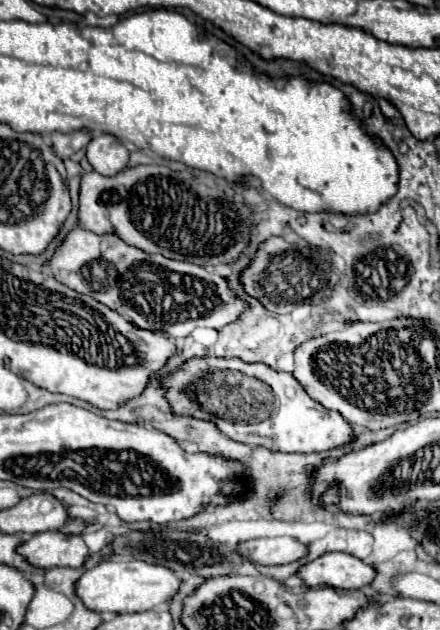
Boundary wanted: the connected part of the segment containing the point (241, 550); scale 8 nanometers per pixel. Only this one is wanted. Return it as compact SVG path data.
M290 536L280 538L256 538L246 540L236 546L236 552L254 564L262 566L280 566L296 562L306 554L306 546Z

